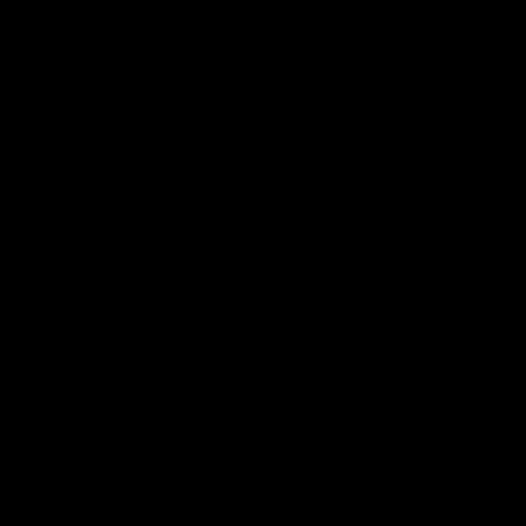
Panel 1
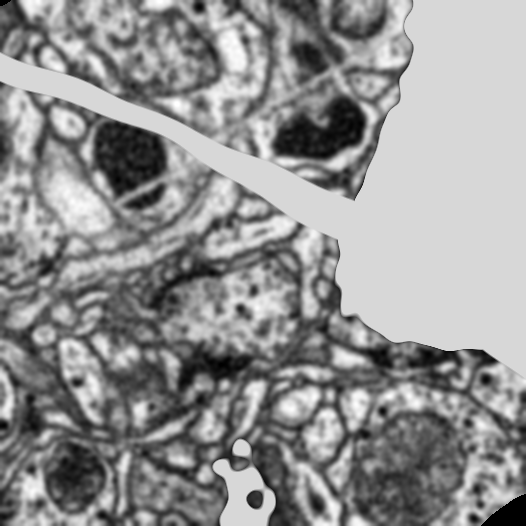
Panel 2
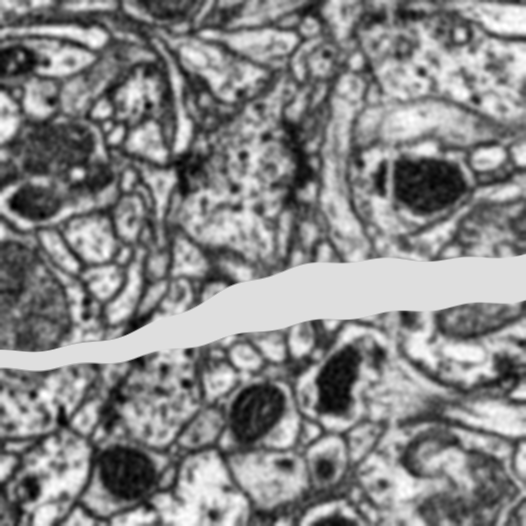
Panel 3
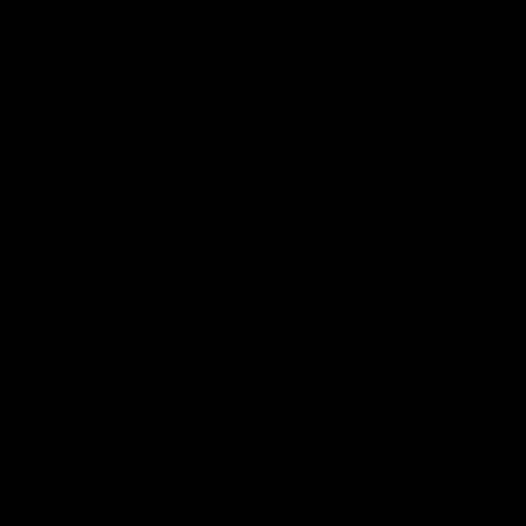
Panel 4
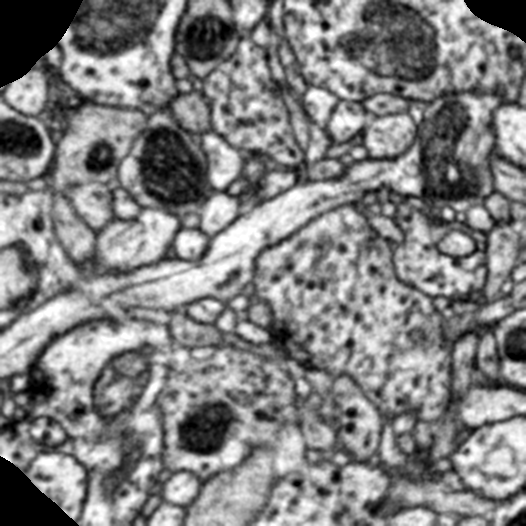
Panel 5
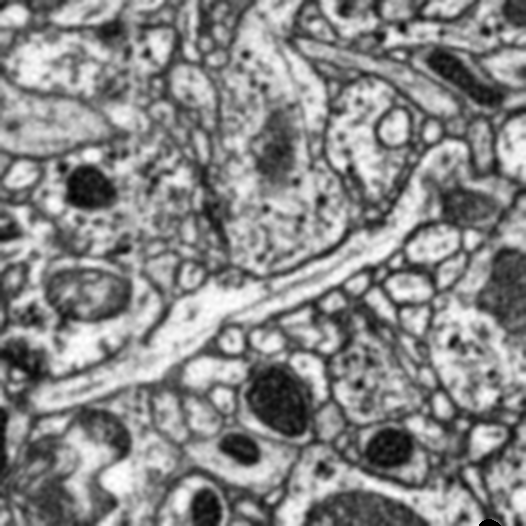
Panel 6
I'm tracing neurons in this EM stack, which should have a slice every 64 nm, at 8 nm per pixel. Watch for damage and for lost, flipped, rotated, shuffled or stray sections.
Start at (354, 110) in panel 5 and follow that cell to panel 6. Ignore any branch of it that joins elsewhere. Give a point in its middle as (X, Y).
(405, 287)

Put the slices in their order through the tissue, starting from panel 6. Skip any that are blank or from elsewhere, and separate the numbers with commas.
6, 5, 3, 2

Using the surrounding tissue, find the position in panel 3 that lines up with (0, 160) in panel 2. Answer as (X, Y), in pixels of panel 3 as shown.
(483, 85)

